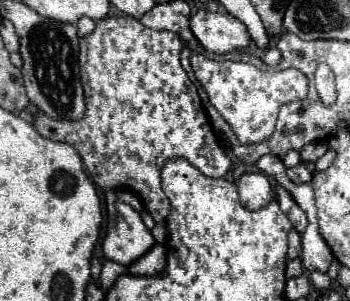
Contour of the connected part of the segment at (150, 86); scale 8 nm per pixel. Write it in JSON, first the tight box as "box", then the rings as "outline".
{"box":[35,18,231,224],"outline":[[[105,18],[95,26],[91,34],[81,38],[79,64],[87,104],[85,116],[77,122],[51,120],[45,114],[35,116],[35,128],[39,134],[75,146],[85,166],[85,172],[99,188],[115,190],[127,186],[133,192],[141,192],[143,188],[143,194],[137,196],[143,196],[141,202],[145,202],[145,208],[157,224],[165,222],[169,214],[169,200],[161,190],[161,168],[165,162],[173,158],[185,158],[209,178],[223,178],[231,170],[231,160],[203,110],[197,88],[193,86],[179,62],[179,52],[183,50],[183,46],[185,42],[175,32],[151,30],[143,26],[137,18]]]}

